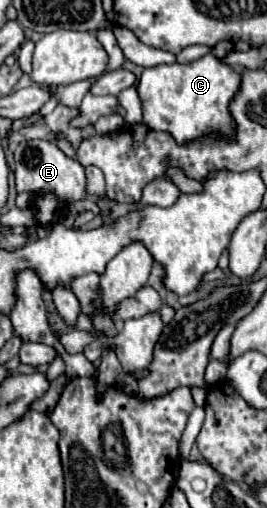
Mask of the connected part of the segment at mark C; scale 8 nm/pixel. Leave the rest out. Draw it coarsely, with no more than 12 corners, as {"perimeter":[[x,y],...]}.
{"perimeter":[[211,53],[145,69],[143,121],[233,141],[241,73]]}

